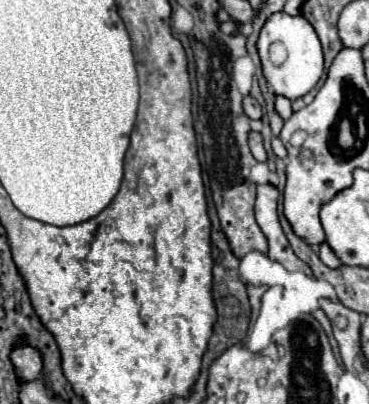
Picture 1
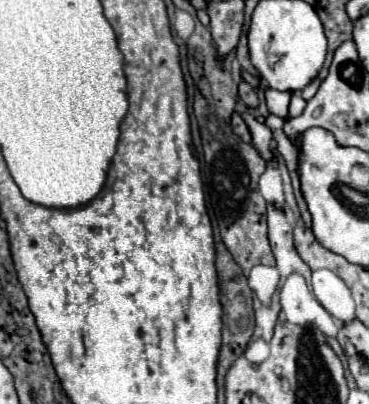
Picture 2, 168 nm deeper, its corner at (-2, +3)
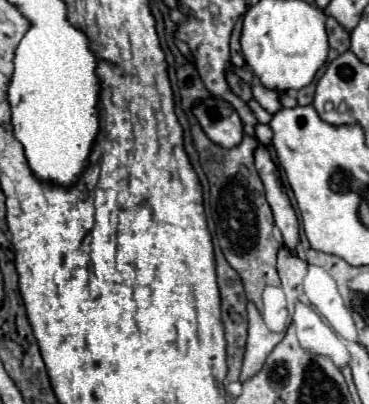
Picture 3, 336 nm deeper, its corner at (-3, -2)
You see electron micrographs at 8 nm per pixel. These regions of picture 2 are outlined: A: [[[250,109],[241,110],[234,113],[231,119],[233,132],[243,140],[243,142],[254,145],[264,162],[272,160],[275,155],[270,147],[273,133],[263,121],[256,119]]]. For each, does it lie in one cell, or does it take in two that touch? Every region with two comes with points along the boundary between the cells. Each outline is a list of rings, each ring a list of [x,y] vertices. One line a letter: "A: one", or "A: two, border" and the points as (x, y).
A: two, border (241, 112), (247, 128), (254, 144)

